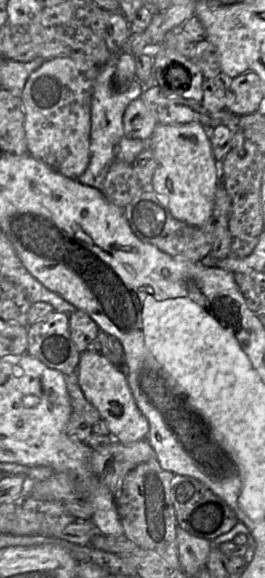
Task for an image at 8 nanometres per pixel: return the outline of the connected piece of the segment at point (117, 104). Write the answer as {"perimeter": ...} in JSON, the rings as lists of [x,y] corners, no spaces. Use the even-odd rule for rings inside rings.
{"perimeter":[[[116,57],[104,66],[100,66],[96,77],[91,105],[90,161],[85,172],[77,179],[80,183],[102,190],[102,184],[111,165],[116,161],[133,164],[137,156],[145,149],[151,148],[151,140],[129,139],[124,134],[123,115],[127,106],[144,91],[136,79],[129,88],[120,94],[110,90],[110,82],[116,71]]]}

